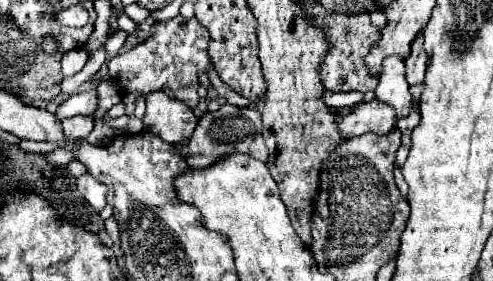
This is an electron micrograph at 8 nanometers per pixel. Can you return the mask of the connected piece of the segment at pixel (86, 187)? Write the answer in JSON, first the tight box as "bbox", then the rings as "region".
{"bbox":[77,173,107,211],"region":[[[89,173],[81,175],[77,179],[77,189],[81,191],[81,195],[97,209],[101,211],[107,203],[105,203],[105,195],[107,195],[107,187],[103,183],[99,183],[97,179],[93,179]]]}

